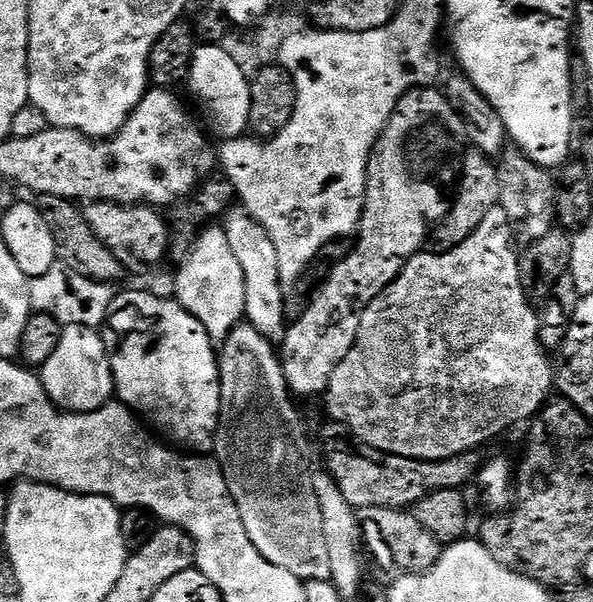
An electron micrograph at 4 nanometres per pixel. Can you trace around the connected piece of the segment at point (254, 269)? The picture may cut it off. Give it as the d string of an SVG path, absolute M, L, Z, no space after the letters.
M236 209L229 215L227 213L223 228L228 238L229 249L236 254L245 275L246 322L267 340L281 343L287 328L286 294L280 281L277 251L273 248L271 238L265 233L264 227L242 209Z

